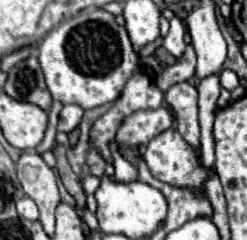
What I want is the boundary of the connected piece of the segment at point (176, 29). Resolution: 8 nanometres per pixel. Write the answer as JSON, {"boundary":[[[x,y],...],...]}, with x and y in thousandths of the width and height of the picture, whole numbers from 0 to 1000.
{"boundary":[[[704,71],[688,88],[688,129],[680,129],[672,163],[664,163],[664,196],[713,196],[713,213],[696,213],[704,238],[729,238],[745,221],[745,204],[737,204],[737,196],[753,196],[753,171],[745,171],[745,96],[721,71]]]}

